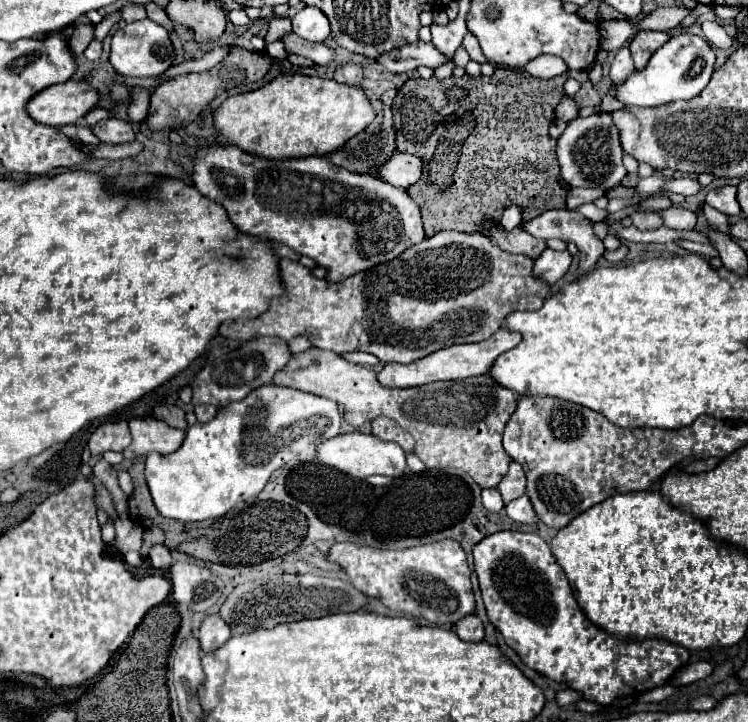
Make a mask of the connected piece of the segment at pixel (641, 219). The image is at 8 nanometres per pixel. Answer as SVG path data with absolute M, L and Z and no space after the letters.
M641 212L641 214L633 216L633 218L635 218L635 226L641 226L641 230L657 230L663 224L661 216L653 214L653 212L647 212L647 214Z

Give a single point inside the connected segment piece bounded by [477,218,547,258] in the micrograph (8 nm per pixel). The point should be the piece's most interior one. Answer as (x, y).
(517, 241)

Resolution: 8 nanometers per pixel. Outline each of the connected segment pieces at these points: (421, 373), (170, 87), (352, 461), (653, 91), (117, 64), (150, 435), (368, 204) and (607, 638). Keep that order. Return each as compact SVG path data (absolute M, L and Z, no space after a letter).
M505 326L499 328L491 338L483 340L483 342L475 342L475 344L459 344L459 346L449 346L443 350L437 350L417 362L411 364L385 364L385 368L377 374L379 380L387 386L387 388L411 388L411 386L419 386L419 384L429 384L429 382L437 382L437 380L463 380L469 376L479 376L479 374L487 374L489 368L493 366L493 362L507 350L515 348L521 342L521 334L507 330Z
M229 46L229 54L215 68L205 70L205 72L197 72L197 74L183 74L183 76L177 76L173 80L167 80L161 86L157 86L155 92L151 94L151 108L149 108L149 114L147 114L145 122L151 130L161 130L161 128L167 128L167 126L175 128L175 126L183 126L187 122L193 122L199 116L199 112L215 96L219 96L219 94L223 94L223 92L227 92L235 86L251 84L251 82L261 80L267 74L269 64L271 64L269 56L247 52L239 46Z
M361 432L341 434L329 442L323 442L323 446L317 452L325 464L329 464L353 478L361 478L361 480L367 476L373 476L373 474L395 478L395 476L403 476L408 473L405 452L401 450L401 446L397 446L395 442L383 442L373 434L361 434Z
M695 34L673 36L665 46L661 46L645 66L645 70L635 70L623 84L611 86L611 94L623 102L627 108L653 108L665 106L675 100L695 98L709 82L715 64L715 50Z
M141 20L133 24L125 24L117 30L117 34L111 40L111 56L109 56L113 68L123 76L159 76L175 62L175 48L171 44L171 38L167 30L151 20Z
M133 418L129 422L129 430L133 436L133 442L123 452L125 458L139 458L147 456L149 452L159 454L171 454L181 448L183 430L167 426L163 420L155 418Z
M215 142L197 150L193 164L193 184L203 196L223 206L239 230L259 238L283 242L295 252L313 258L319 266L327 268L327 280L333 282L341 282L355 272L389 262L425 238L419 206L409 198L407 190L389 186L387 182L369 178L365 174L337 170L337 166L333 166L323 156L269 160L255 154L245 154L245 150L237 146Z
M495 532L481 540L473 548L473 562L475 572L479 578L483 602L487 608L487 616L493 626L503 634L505 642L519 654L519 658L533 670L541 672L543 676L567 684L569 688L581 692L587 700L597 704L611 704L615 698L639 694L651 690L655 686L665 684L681 666L685 666L689 652L673 642L663 638L645 638L635 640L633 644L625 638L617 638L607 634L605 630L593 626L593 622L585 616L581 606L575 600L573 588L551 554L549 544L531 532Z

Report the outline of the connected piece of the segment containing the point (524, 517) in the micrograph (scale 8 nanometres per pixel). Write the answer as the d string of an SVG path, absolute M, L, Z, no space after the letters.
M525 494L521 498L509 502L505 506L505 510L507 510L507 516L511 520L515 520L515 522L523 522L523 524L537 522L537 516L533 514L533 506L531 506L531 502L529 502L529 498Z

